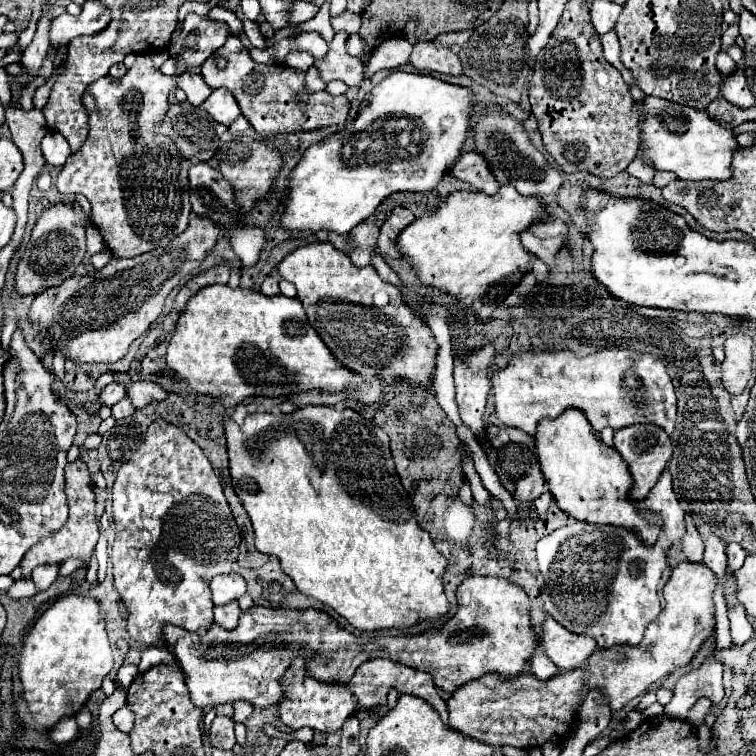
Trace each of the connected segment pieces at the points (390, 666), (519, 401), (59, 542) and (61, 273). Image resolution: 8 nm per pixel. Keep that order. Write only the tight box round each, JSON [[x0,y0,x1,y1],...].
[[278,659,450,733],[492,349,676,435],[20,459,100,579],[14,205,86,297]]

